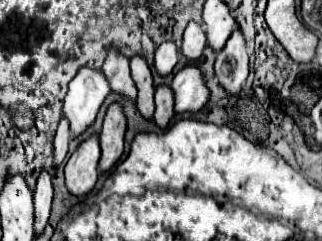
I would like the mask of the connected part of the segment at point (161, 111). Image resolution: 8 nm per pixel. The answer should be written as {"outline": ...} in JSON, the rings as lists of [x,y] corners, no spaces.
{"outline":[[[158,85],[156,89],[156,113],[154,121],[158,127],[166,127],[174,115],[174,91],[170,85]]]}

